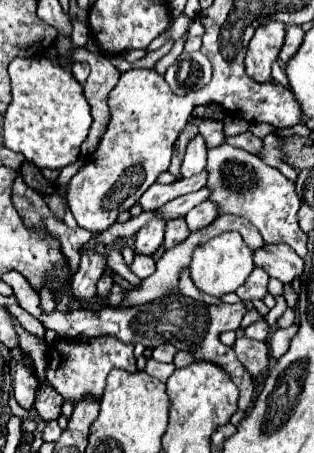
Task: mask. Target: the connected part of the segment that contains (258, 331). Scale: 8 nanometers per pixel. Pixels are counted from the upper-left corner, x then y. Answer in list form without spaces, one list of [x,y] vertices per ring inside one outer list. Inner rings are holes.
[[[255,322],[245,328],[245,336],[255,340],[267,340],[267,334],[269,334],[269,326],[265,322]]]

